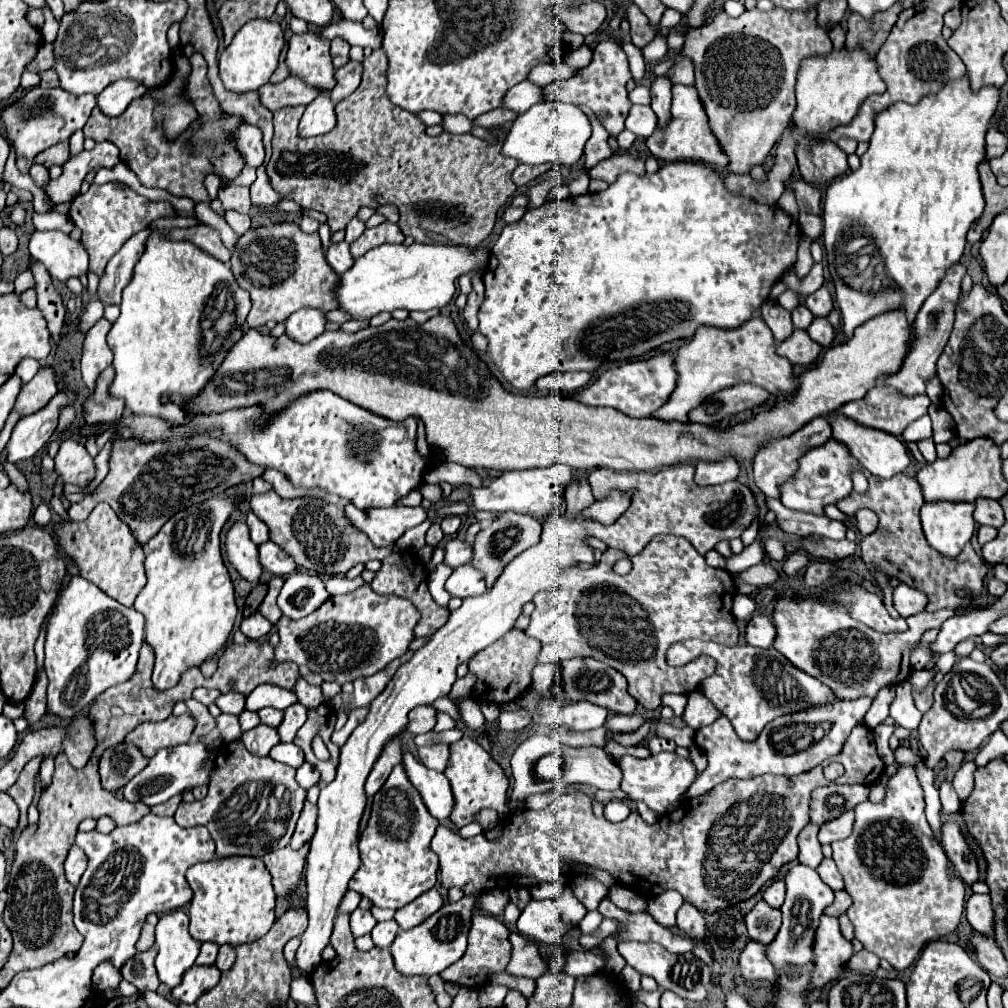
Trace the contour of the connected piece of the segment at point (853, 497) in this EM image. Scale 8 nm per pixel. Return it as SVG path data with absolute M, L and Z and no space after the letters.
M898 474L890 480L882 480L878 476L868 478L868 490L864 494L850 492L846 498L842 498L836 506L842 512L856 512L860 508L870 508L878 514L880 524L874 534L866 536L862 540L862 560L868 564L868 568L880 568L890 578L898 578L902 584L908 584L912 588L918 588L928 594L930 604L926 610L940 610L950 608L956 610L964 602L954 592L960 588L974 590L972 596L980 596L984 578L988 574L986 562L974 552L972 544L968 542L964 550L956 558L940 556L928 542L922 532L920 524L920 508L924 504L922 488L915 477L908 474Z

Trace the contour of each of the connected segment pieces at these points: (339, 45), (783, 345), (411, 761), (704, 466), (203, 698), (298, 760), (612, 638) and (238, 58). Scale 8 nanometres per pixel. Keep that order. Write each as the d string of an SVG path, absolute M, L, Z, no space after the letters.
M334 38L334 40L332 40L330 52L332 52L332 60L334 60L334 66L336 66L336 68L340 68L342 64L346 64L346 62L350 60L350 58L348 58L350 44L344 42L344 40L340 40L340 38Z
M794 330L790 338L786 338L776 346L776 352L780 356L788 358L792 364L802 364L802 366L812 364L822 354L822 350L824 348L818 342L814 342L806 330Z
M404 752L402 764L406 766L408 778L420 792L430 814L440 822L448 820L452 814L452 808L454 808L454 794L452 794L448 778L440 772L426 768L424 764L416 762L416 758L410 752Z
M726 456L726 458L716 460L716 462L700 460L696 464L696 482L700 486L724 484L724 482L736 480L738 474L740 474L740 464L732 456Z
M196 688L194 694L192 694L194 700L198 700L198 702L202 702L206 706L210 706L218 696L220 696L220 692L214 690L214 688Z
M278 744L278 746L274 746L272 750L270 750L270 756L274 758L274 760L278 760L278 762L284 762L284 764L288 764L288 766L292 766L292 768L300 768L302 764L304 764L304 752L296 746L296 744Z
M656 536L642 552L630 558L632 572L626 576L620 576L612 570L612 566L622 558L626 558L622 550L608 548L596 566L588 570L570 568L570 572L564 572L558 592L540 592L534 596L536 608L530 616L530 626L524 632L542 644L542 650L536 658L538 664L560 664L576 656L596 658L616 668L628 680L628 692L640 706L646 710L656 710L662 706L664 694L690 694L702 684L704 678L712 676L716 668L714 658L710 656L700 656L680 668L668 666L666 650L670 644L688 638L704 638L730 646L738 642L738 626L732 616L736 584L728 570L710 568L704 562L704 556L700 556L694 546L680 536Z
M250 20L234 36L232 44L220 54L220 78L224 86L232 92L258 90L268 84L272 72L278 68L278 58L284 48L284 32L274 20Z

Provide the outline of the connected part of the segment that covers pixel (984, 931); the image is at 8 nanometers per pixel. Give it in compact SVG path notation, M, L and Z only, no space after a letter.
M972 894L968 898L966 920L978 934L986 938L994 938L994 910L990 902L990 894Z

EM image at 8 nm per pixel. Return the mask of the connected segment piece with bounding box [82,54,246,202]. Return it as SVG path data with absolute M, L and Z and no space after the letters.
M194 54L190 58L190 74L186 76L184 94L194 104L198 118L188 126L184 134L178 136L178 140L168 140L162 132L162 124L154 120L156 100L150 94L134 100L128 106L128 110L118 118L110 118L102 114L98 108L94 108L82 130L84 136L92 138L94 142L110 140L112 144L116 144L122 162L132 172L136 172L142 186L164 188L174 196L186 196L194 202L208 202L210 198L204 186L204 178L208 174L216 174L224 182L228 182L234 180L246 166L244 156L238 152L238 148L234 148L232 140L236 128L244 122L244 118L218 110L218 100L214 98L212 86L206 78L206 60L200 54Z

